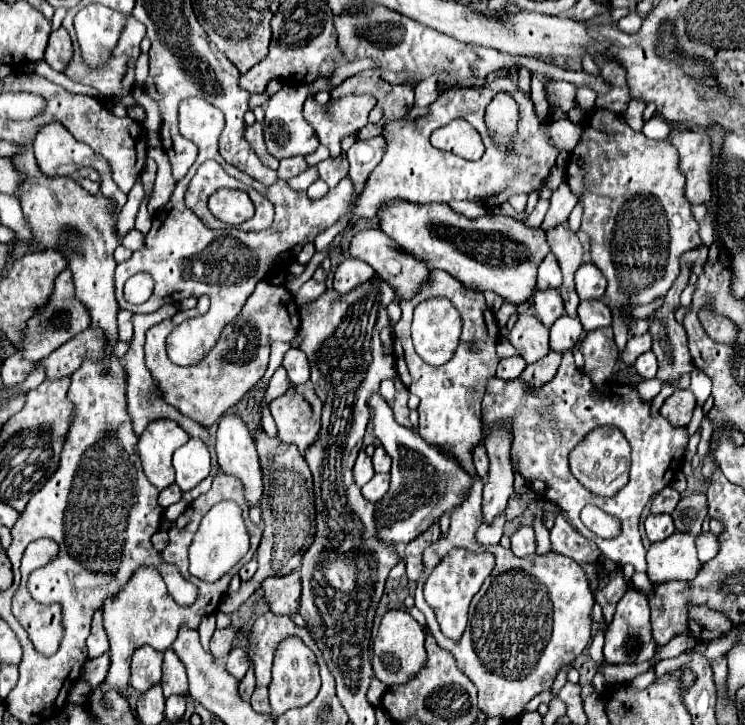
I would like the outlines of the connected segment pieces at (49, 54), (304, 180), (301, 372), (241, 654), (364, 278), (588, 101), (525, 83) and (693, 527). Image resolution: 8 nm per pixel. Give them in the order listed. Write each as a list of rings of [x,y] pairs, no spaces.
[[[60,28],[58,32],[52,32],[48,48],[46,48],[46,56],[44,56],[50,68],[56,72],[64,72],[68,62],[72,60],[72,54],[74,54],[74,48],[72,48],[68,32],[64,28]]]
[[[308,168],[308,170],[304,170],[300,176],[294,176],[288,184],[292,186],[292,188],[308,188],[312,182],[316,182],[318,180],[318,170],[314,170],[314,168]]]
[[[288,350],[282,366],[288,372],[288,378],[292,384],[304,384],[310,380],[310,366],[308,366],[308,358],[302,350]]]
[[[234,648],[230,654],[228,654],[228,660],[226,660],[226,670],[236,676],[238,680],[244,678],[244,674],[248,672],[250,668],[250,658],[248,658],[248,652],[244,648]]]
[[[348,258],[338,266],[338,270],[334,274],[334,290],[340,294],[348,294],[350,290],[358,288],[360,284],[372,280],[374,276],[376,276],[374,268],[370,268],[366,262]]]
[[[578,88],[578,94],[576,94],[576,100],[578,100],[578,104],[584,108],[584,110],[590,110],[592,108],[592,104],[594,104],[594,100],[596,100],[596,92],[592,90],[592,88]]]
[[[521,67],[518,70],[518,88],[524,94],[530,96],[531,93],[531,75],[530,71],[525,68]]]
[[[694,492],[678,502],[672,520],[678,532],[688,532],[692,536],[698,536],[702,532],[702,522],[706,516],[708,516],[706,494]]]

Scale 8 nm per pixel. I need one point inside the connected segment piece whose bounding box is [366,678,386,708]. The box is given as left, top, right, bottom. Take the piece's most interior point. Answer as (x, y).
(376, 688)

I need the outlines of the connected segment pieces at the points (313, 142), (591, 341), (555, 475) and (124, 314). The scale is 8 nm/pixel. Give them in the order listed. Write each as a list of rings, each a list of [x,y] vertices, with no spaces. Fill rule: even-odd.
[[[363,58],[352,63],[347,63],[343,67],[337,69],[337,74],[332,78],[319,77],[313,84],[298,84],[298,82],[284,82],[284,86],[270,96],[270,100],[266,102],[266,118],[264,118],[264,140],[266,140],[266,148],[268,152],[278,158],[278,160],[284,160],[284,158],[292,158],[292,156],[308,156],[312,154],[316,148],[318,148],[318,138],[316,138],[316,132],[314,128],[304,120],[302,116],[302,106],[304,106],[304,100],[308,96],[308,92],[312,91],[324,91],[331,92],[336,86],[338,86],[344,79],[353,76],[366,69],[376,69],[378,65],[368,58]]]
[[[602,328],[588,332],[586,338],[580,342],[580,352],[584,354],[584,372],[594,380],[594,384],[602,386],[612,380],[616,372],[618,348],[612,338],[612,328]]]
[[[572,352],[562,356],[558,374],[550,384],[542,388],[526,388],[522,380],[488,380],[486,396],[482,402],[482,422],[484,432],[488,432],[496,422],[510,420],[514,432],[512,444],[512,464],[518,466],[522,476],[528,480],[530,488],[542,498],[560,504],[562,512],[568,516],[570,524],[586,538],[594,540],[602,554],[612,562],[624,566],[632,564],[636,572],[646,572],[646,548],[640,536],[640,514],[648,500],[662,488],[672,484],[672,478],[680,472],[684,462],[684,450],[688,444],[686,428],[672,426],[666,418],[650,414],[650,402],[642,402],[636,386],[610,382],[608,390],[598,390],[592,380],[574,364]],[[598,426],[616,426],[632,446],[632,470],[630,482],[614,498],[600,498],[590,494],[570,472],[568,454],[590,430]],[[586,504],[594,504],[600,510],[620,518],[622,534],[616,540],[602,540],[592,534],[580,520],[580,510]]]
[[[119,309],[117,321],[119,330],[119,339],[122,342],[130,342],[132,340],[132,313],[127,310]]]

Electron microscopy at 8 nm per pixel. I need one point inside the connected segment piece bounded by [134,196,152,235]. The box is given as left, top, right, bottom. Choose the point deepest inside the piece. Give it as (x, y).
(143, 222)

